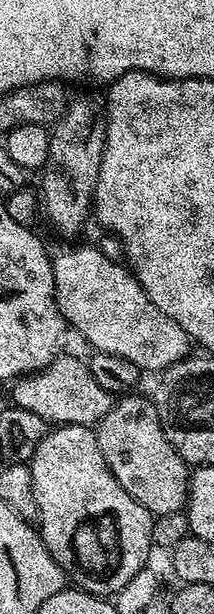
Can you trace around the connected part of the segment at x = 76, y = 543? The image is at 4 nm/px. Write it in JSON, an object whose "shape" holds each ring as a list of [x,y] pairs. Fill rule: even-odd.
{"shape":[[[60,425],[55,429],[49,430],[48,436],[41,441],[35,453],[33,453],[30,466],[32,469],[32,480],[34,481],[34,497],[36,498],[36,511],[40,515],[40,523],[38,522],[38,530],[40,540],[46,545],[46,549],[50,553],[50,557],[54,557],[54,561],[58,561],[58,565],[63,569],[65,576],[69,580],[72,579],[77,588],[81,591],[89,591],[92,595],[101,597],[112,597],[123,589],[127,582],[139,570],[149,562],[150,552],[154,544],[152,541],[152,525],[154,516],[151,511],[147,511],[141,503],[134,501],[134,497],[130,497],[130,493],[126,493],[126,489],[122,489],[122,485],[118,485],[118,481],[114,477],[114,473],[110,473],[110,469],[106,465],[106,461],[102,457],[102,449],[96,440],[96,431],[91,426],[74,427],[71,425]]]}

